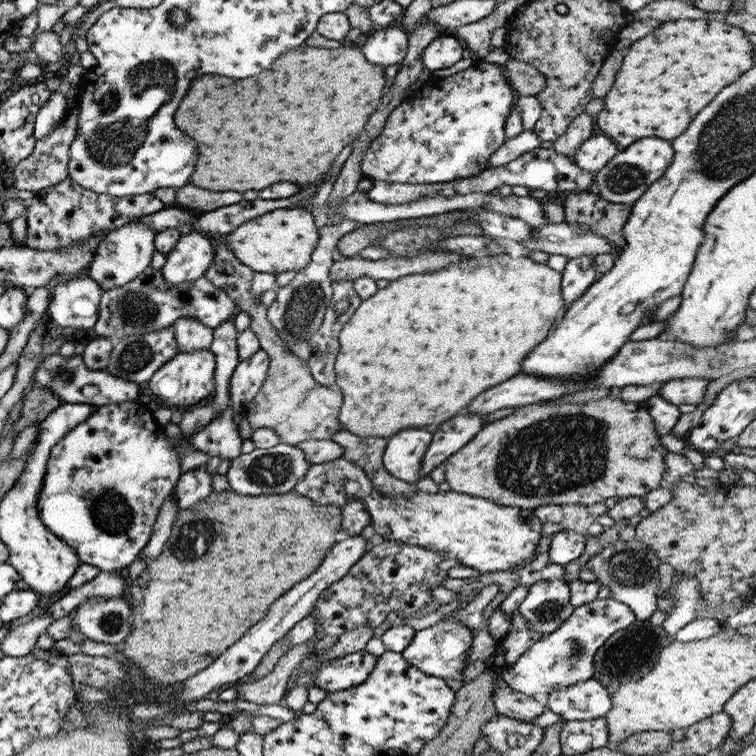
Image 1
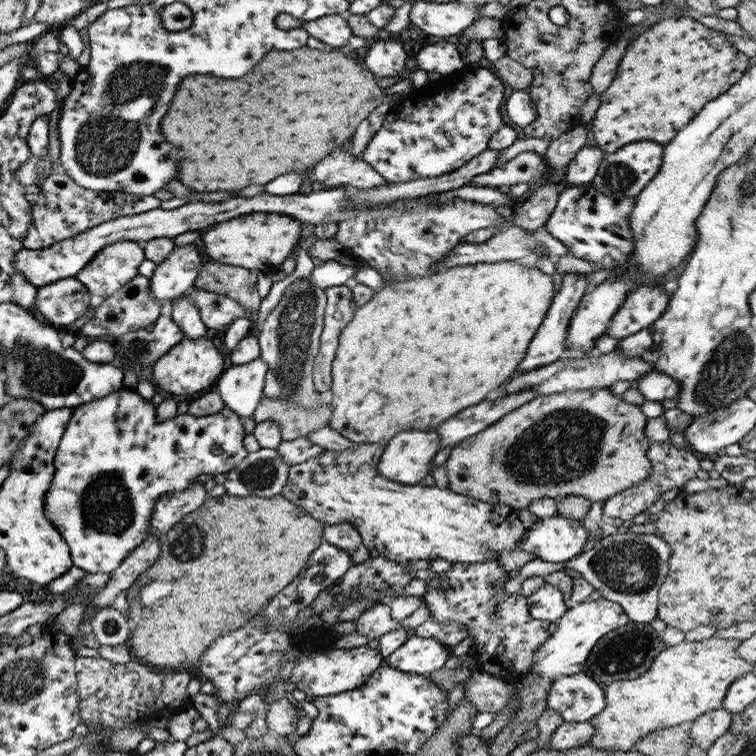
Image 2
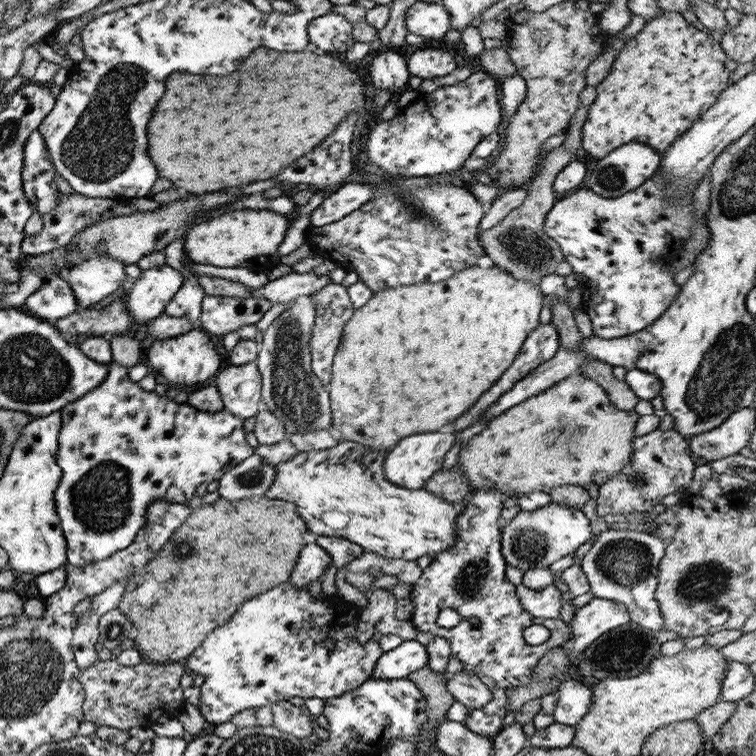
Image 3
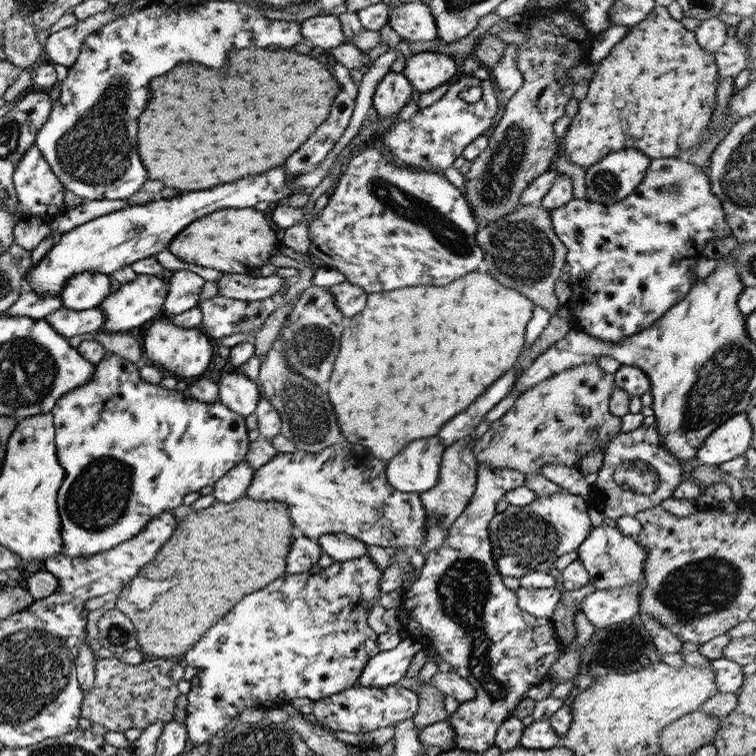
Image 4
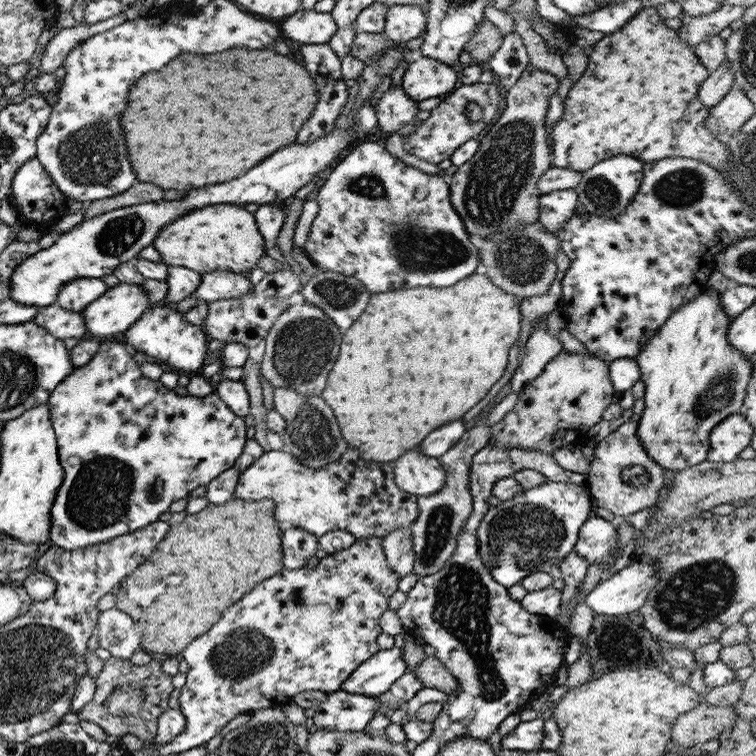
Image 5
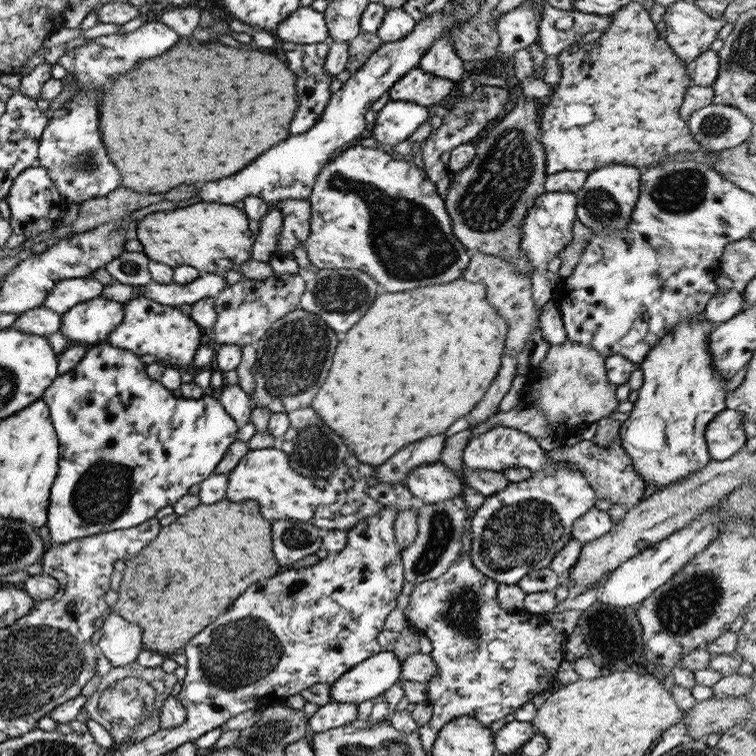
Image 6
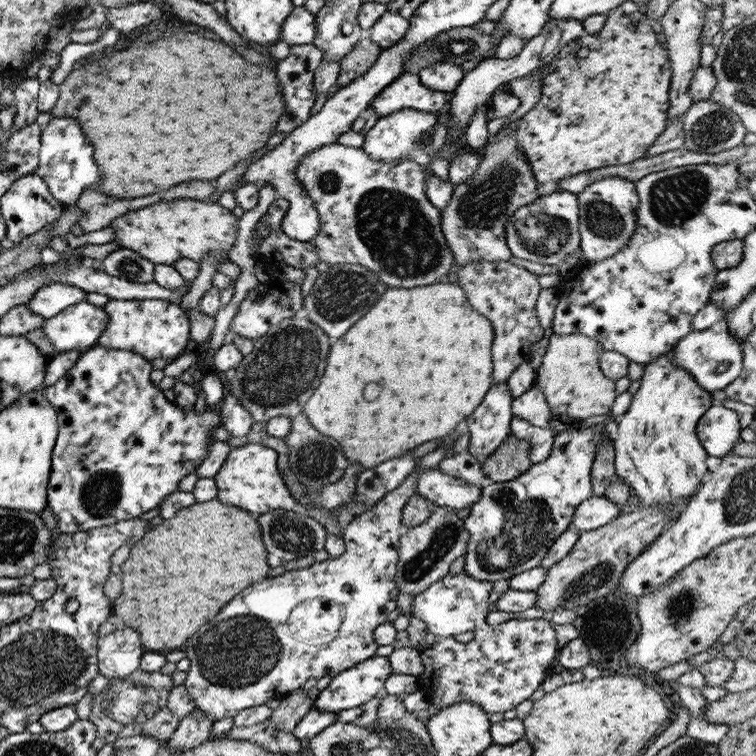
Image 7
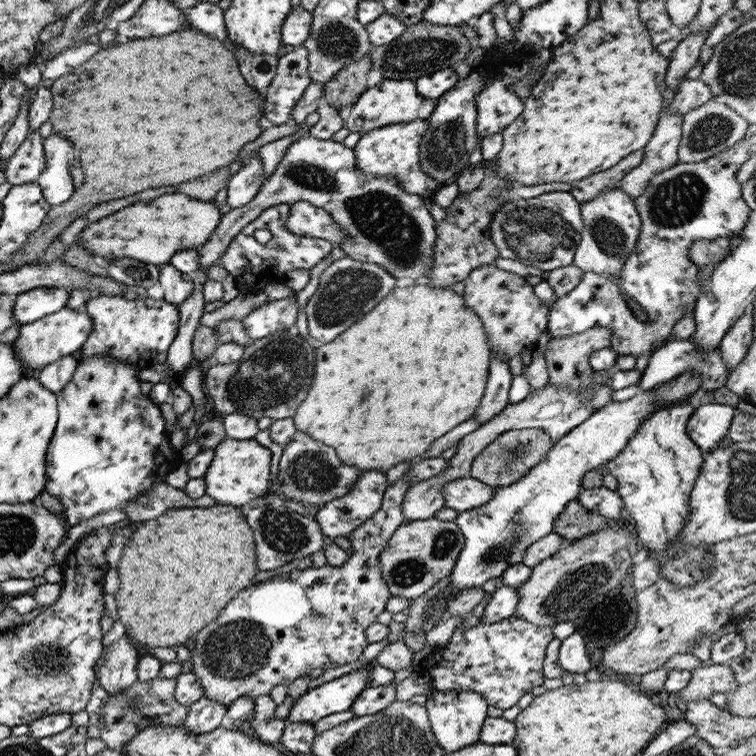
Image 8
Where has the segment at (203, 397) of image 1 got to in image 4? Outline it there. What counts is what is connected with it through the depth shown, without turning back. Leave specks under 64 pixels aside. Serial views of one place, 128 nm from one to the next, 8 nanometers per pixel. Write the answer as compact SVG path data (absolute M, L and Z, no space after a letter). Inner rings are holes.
M158 316L142 330L142 347L146 356L165 374L172 374L179 379L196 378L206 372L214 356L213 339L199 328L182 328L175 325L172 316Z

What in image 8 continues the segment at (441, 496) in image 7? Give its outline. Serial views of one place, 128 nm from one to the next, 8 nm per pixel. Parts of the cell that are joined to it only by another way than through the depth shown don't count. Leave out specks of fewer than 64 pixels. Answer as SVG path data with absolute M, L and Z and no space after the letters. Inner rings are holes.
M471 477L450 481L442 489L446 507L458 513L467 512L484 506L492 500L496 487L483 484Z

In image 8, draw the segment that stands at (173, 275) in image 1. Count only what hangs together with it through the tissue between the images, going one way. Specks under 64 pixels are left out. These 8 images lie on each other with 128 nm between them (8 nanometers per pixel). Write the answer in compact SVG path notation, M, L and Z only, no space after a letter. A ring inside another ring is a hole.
M64 307L58 312L43 316L40 320L20 325L19 336L11 344L21 360L21 366L32 375L59 358L77 354L88 338L89 332L92 332L92 325L92 319L87 312L82 313Z

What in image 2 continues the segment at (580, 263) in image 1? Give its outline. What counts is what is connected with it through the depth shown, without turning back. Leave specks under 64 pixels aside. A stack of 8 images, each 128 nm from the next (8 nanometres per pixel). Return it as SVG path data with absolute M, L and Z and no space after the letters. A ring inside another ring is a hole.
M566 273L563 275L562 286L558 293L555 294L555 298L549 306L546 318L540 324L540 328L538 328L536 334L529 340L526 354L512 375L516 375L516 373L521 374L521 372L530 372L546 364L552 364L566 355L565 338L567 337L568 327L571 323L572 313L580 304L584 292L588 290L590 290L590 285L586 281L584 273L581 275L578 273Z

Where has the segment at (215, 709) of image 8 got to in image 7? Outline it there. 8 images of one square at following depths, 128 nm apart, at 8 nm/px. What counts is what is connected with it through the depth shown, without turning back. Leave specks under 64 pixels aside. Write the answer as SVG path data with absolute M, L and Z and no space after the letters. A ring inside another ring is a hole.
M195 709L188 717L181 720L179 727L167 741L173 751L179 753L184 749L191 749L209 738L215 722L200 711Z

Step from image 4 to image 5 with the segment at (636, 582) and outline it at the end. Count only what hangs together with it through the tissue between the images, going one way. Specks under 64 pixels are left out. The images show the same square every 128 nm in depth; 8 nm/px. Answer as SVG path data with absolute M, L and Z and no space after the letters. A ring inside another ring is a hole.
M594 511L580 527L579 535L575 544L575 549L580 556L586 557L590 564L594 562L606 562L600 576L600 581L612 578L608 573L608 568L616 561L616 558L609 558L610 552L614 550L618 532L614 523L607 522L600 518Z

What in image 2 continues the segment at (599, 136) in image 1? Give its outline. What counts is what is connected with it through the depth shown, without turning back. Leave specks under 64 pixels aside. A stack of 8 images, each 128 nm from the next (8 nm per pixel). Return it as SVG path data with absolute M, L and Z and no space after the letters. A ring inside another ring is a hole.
M590 143L582 147L565 168L563 183L565 186L587 186L596 176L605 152Z

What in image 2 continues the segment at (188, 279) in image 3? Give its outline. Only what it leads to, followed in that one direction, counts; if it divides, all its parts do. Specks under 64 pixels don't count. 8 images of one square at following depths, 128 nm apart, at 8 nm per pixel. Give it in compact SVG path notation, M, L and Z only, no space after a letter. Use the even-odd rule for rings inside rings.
M180 297L173 300L171 318L183 330L185 337L197 339L211 335L211 331L202 322L199 308L192 299Z

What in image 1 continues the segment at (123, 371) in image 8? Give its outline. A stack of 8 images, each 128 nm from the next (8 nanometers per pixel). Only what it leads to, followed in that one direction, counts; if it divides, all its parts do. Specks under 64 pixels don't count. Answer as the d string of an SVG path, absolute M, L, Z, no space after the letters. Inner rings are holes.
M124 401L96 407L95 411L86 420L77 424L76 428L68 432L58 444L54 445L50 452L48 465L46 465L46 475L44 475L44 483L42 483L42 489L38 496L40 520L42 520L44 526L52 534L60 537L76 551L81 563L97 566L103 572L126 570L129 564L132 564L136 558L139 558L140 551L146 546L152 534L153 524L157 520L157 514L183 474L182 466L180 466L180 456L178 456L176 447L178 447L178 441L170 440L166 436L165 427L156 423L148 405L142 404L141 402ZM226 407L219 417L214 417L204 428L187 436L186 441L194 449L206 453L206 457L215 457L222 460L234 460L242 455L243 440L240 437L239 425L234 421L233 410Z

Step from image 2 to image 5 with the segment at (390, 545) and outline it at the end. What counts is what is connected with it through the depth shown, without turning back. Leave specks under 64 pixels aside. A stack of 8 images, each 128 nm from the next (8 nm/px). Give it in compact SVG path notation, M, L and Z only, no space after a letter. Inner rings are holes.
M348 447L340 459L322 469L300 465L287 449L266 451L242 471L234 497L272 500L276 505L274 517L280 528L301 528L317 537L331 530L343 530L355 537L384 538L400 527L411 527L419 514L417 497L396 486L393 466L394 463L364 460L354 447Z

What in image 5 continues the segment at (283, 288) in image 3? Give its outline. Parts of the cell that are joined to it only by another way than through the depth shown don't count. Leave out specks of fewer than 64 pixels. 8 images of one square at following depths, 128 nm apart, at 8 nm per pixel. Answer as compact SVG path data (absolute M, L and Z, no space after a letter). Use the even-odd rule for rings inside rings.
M212 271L203 274L201 283L194 289L191 297L207 303L213 300L238 298L253 289L245 274L228 271Z

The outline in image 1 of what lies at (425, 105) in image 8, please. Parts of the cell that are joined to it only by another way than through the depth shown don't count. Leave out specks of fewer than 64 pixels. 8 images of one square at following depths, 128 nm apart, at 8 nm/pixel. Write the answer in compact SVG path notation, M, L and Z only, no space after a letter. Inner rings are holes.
M453 34L436 38L423 50L423 66L430 72L454 66L458 60L462 60L463 46Z

